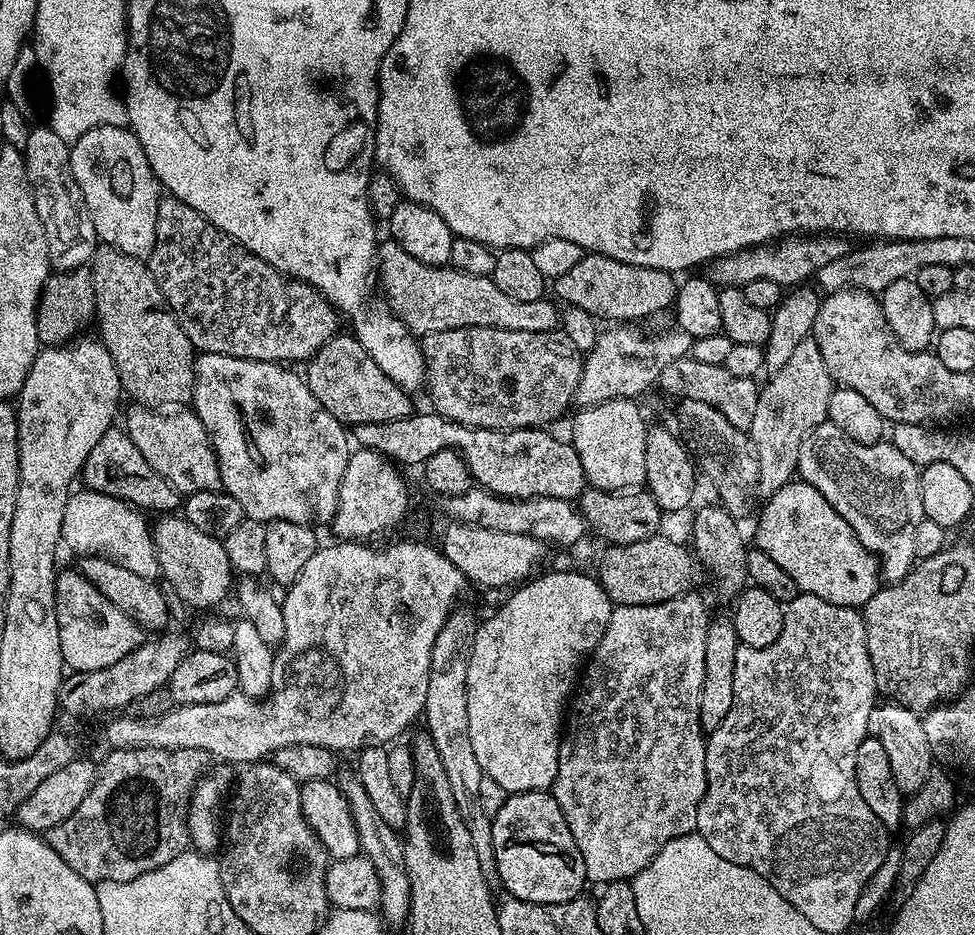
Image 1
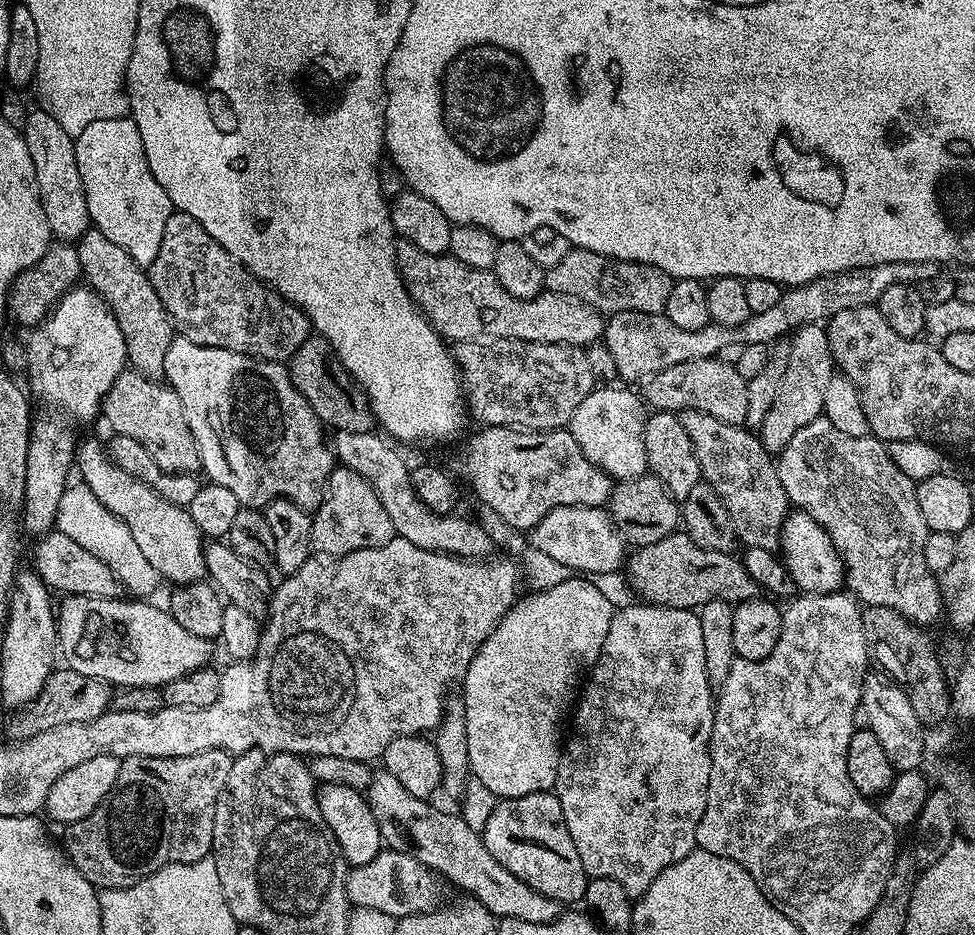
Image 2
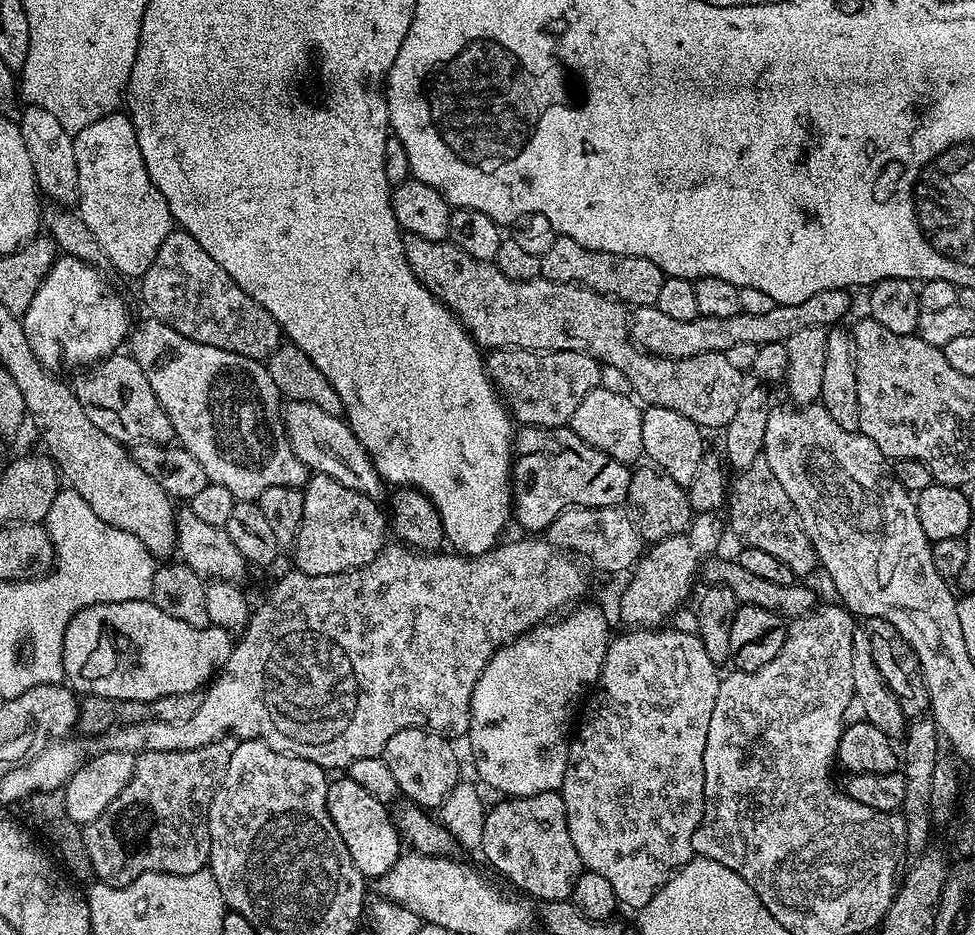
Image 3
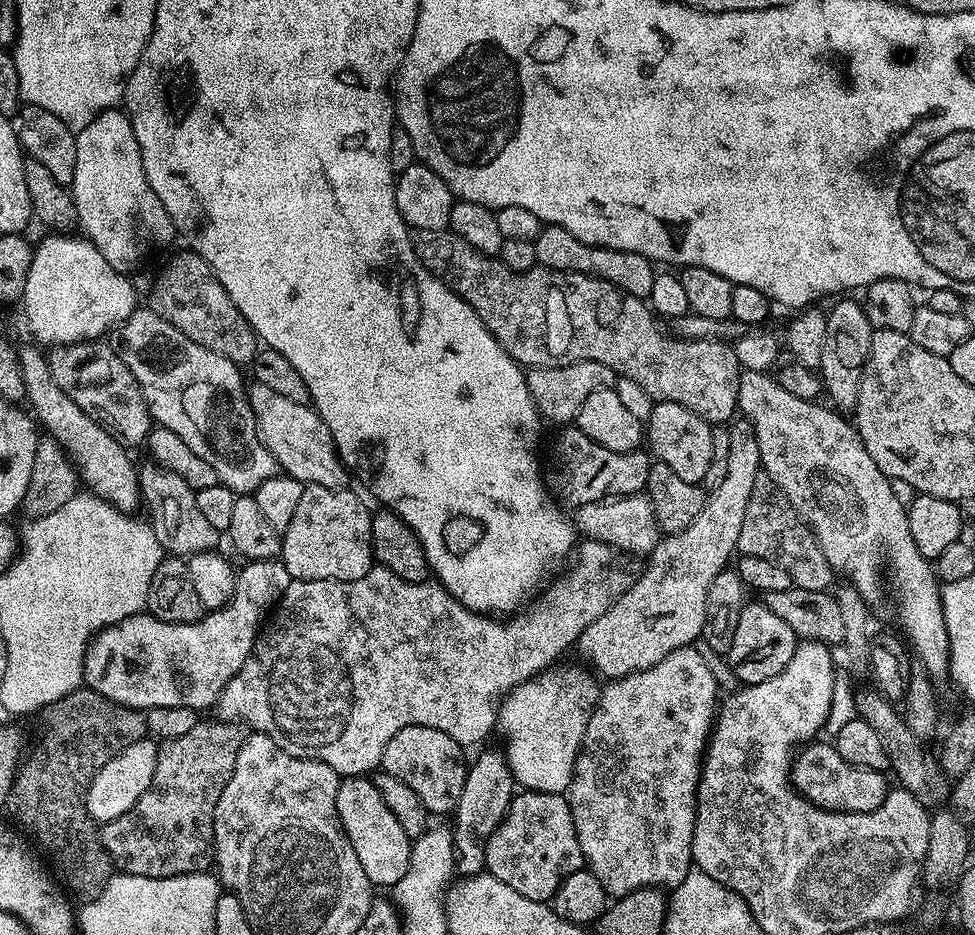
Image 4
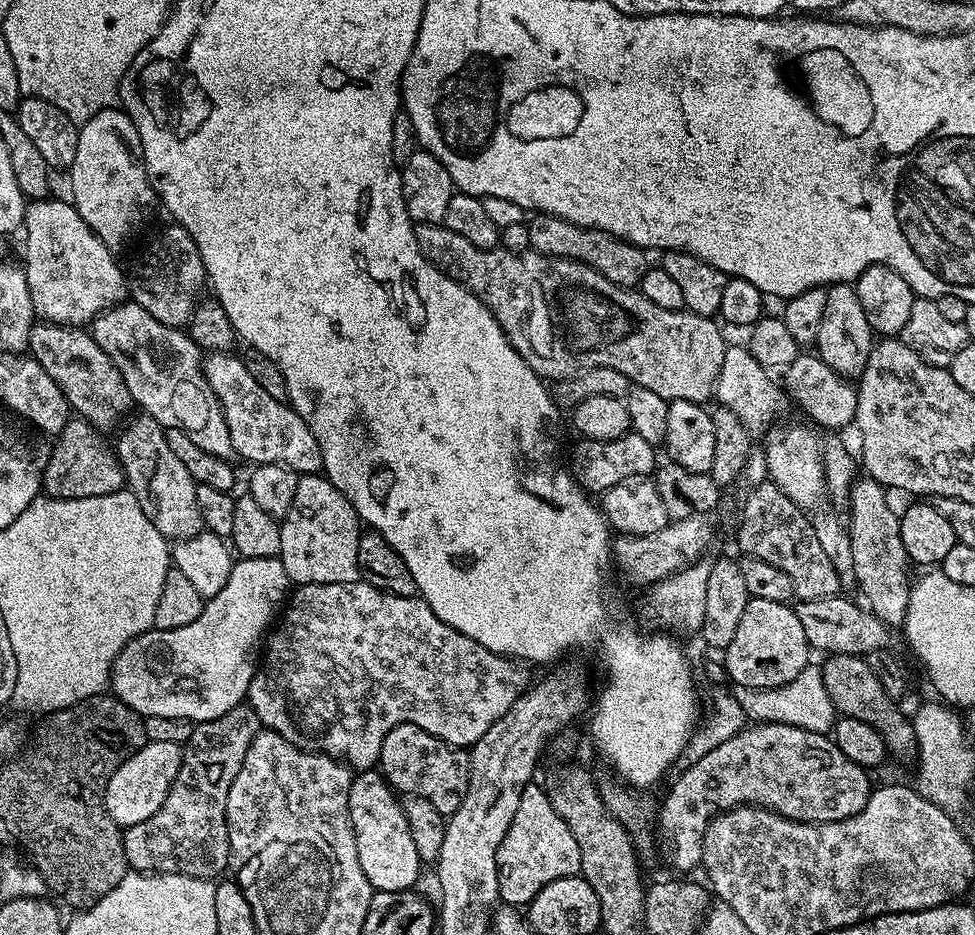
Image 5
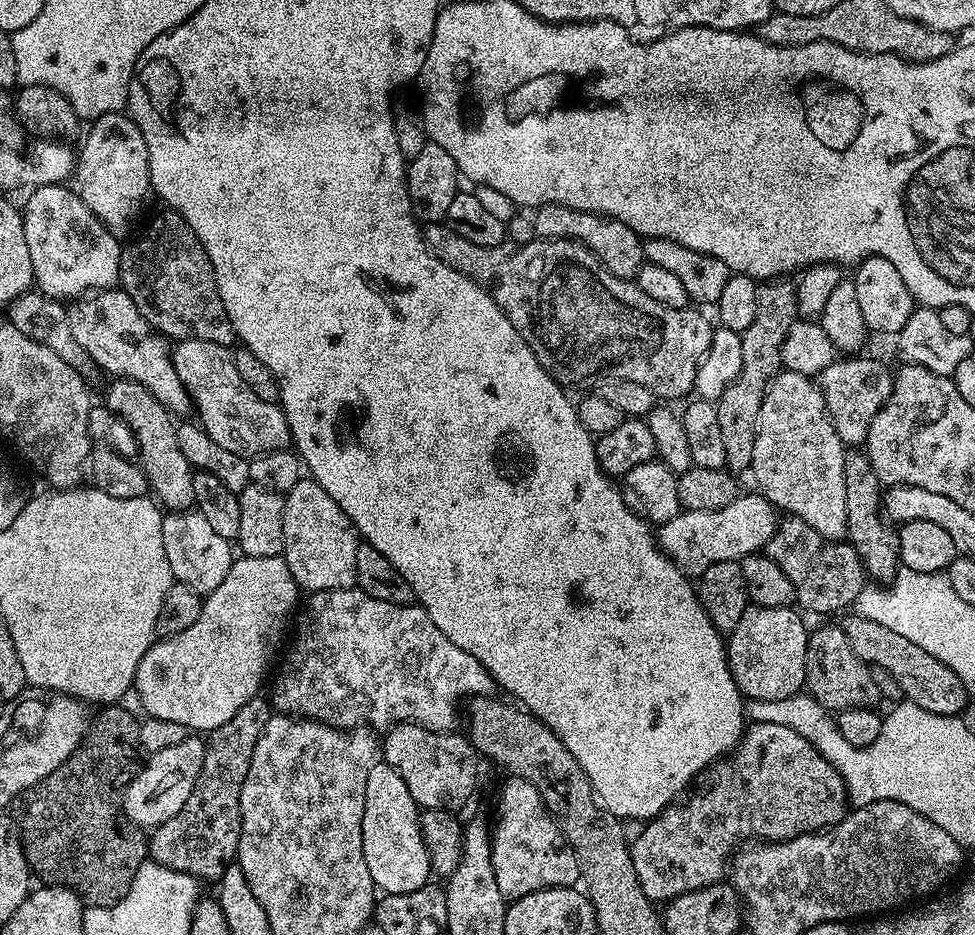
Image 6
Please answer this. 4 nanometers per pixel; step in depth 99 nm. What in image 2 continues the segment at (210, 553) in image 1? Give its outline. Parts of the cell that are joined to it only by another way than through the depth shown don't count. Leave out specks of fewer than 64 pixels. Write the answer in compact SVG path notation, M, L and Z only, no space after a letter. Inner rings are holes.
M81 439L79 441L74 468L77 473L80 471L79 479L87 484L94 498L98 498L98 502L102 502L102 506L106 506L106 510L110 510L110 514L117 516L130 530L130 534L134 534L134 543L142 550L146 562L150 562L150 566L154 566L154 570L158 570L158 574L167 583L169 580L170 583L176 584L175 586L192 586L205 579L204 549L206 544L198 526L194 526L187 508L178 506L174 502L166 502L166 498L162 498L159 490L146 486L146 482L126 474L117 464L109 460L105 445L99 444L96 440Z

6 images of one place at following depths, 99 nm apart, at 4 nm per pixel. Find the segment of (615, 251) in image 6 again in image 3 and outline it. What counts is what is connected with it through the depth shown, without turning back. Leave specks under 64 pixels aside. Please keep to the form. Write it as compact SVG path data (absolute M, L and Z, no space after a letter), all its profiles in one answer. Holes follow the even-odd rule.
M557 235L554 246L540 258L540 275L543 279L559 284L580 284L603 296L611 296L625 306L647 308L655 306L662 290L665 274L654 262L626 254L610 254L602 250L590 250L574 238Z

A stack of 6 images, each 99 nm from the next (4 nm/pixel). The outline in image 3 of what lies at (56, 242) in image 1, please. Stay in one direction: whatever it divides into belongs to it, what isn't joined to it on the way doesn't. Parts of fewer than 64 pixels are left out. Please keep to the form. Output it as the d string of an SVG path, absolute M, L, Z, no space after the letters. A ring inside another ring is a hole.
M25 107L19 118L20 133L30 154L30 166L34 166L36 187L49 201L60 206L72 206L79 201L78 161L74 158L73 133L62 130L54 114L41 108Z

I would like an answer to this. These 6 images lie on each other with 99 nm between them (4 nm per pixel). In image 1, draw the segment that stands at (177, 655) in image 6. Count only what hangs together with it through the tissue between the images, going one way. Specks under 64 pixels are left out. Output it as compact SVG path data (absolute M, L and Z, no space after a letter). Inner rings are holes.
M78 570L56 573L56 617L62 658L72 672L93 672L114 666L114 662L126 658L146 639L145 629L122 614L122 610Z

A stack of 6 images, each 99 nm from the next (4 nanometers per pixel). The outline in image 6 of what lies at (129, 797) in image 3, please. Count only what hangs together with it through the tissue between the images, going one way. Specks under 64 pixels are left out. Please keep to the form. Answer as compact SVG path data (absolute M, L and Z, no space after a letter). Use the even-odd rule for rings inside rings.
M257 694L230 718L230 722L222 722L213 732L207 733L204 746L204 761L202 762L202 774L192 791L192 799L174 818L162 822L156 828L151 829L147 837L148 854L151 863L161 864L170 870L178 870L187 876L196 877L197 881L219 881L220 876L226 871L229 864L236 860L236 851L240 841L240 795L242 786L246 782L246 774L250 770L250 758L254 758L254 746L258 746L258 738L266 726L266 722L274 709L263 695Z

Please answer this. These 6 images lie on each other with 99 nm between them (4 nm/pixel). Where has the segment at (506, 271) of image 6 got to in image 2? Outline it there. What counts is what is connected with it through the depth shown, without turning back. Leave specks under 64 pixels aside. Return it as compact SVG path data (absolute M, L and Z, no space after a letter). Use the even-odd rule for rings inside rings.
M397 239L396 267L412 301L448 342L483 338L587 346L597 343L604 335L605 317L581 300L547 290L538 298L519 300L502 290L502 282L490 270L474 270L450 254L426 254L414 242ZM714 356L670 366L670 370L651 376L642 388L642 396L649 409L677 414L682 410L702 410L702 414L738 425L743 425L746 418L747 393L748 382L738 374L736 365L722 362Z

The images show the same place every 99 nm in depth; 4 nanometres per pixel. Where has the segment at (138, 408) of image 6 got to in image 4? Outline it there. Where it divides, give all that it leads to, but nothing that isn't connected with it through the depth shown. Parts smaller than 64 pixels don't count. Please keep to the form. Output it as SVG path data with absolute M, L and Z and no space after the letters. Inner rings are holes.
M148 462L145 468L141 467L138 475L141 497L148 498L156 495L152 500L156 513L150 517L150 523L152 533L158 538L160 547L165 553L187 558L193 552L212 550L217 547L216 543L222 540L221 533L216 532L214 526L210 526L210 522L206 522L206 517L198 511L196 489L189 486L186 478L161 468L155 462Z

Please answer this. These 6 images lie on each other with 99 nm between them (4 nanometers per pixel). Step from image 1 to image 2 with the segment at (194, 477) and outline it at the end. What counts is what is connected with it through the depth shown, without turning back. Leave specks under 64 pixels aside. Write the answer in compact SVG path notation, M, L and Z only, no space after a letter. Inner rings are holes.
M135 370L120 372L104 396L102 420L113 428L115 435L142 442L142 446L150 450L150 458L154 458L164 472L196 474L201 471L194 434L190 434L186 414L182 414L182 402L178 402L178 394L174 394L167 383Z

